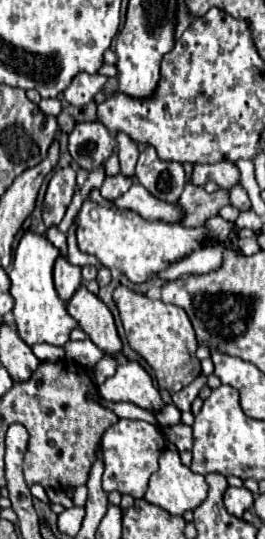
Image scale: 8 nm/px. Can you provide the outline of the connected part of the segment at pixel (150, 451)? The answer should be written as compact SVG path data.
M120 419L102 435L102 461L104 461L104 475L102 475L102 489L106 493L118 491L132 495L134 499L142 499L148 489L148 479L154 471L158 471L158 455L164 449L164 437L158 427L146 421L132 421Z

